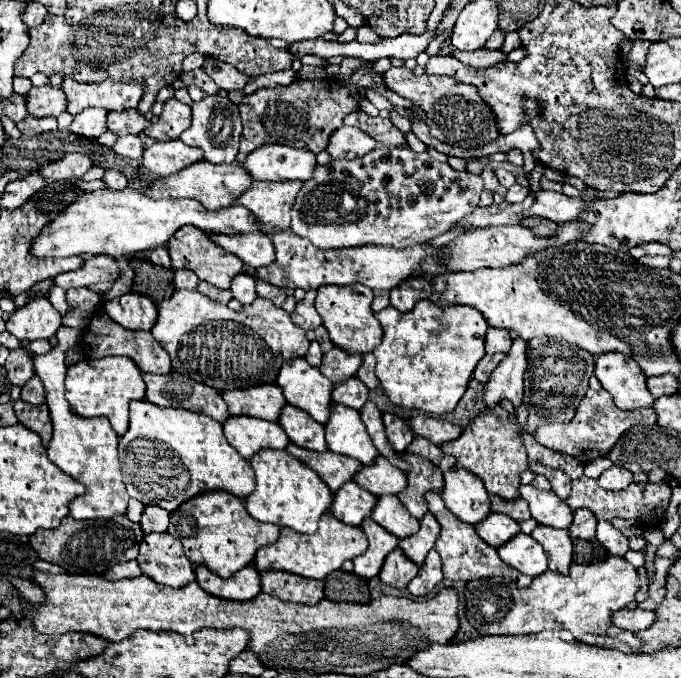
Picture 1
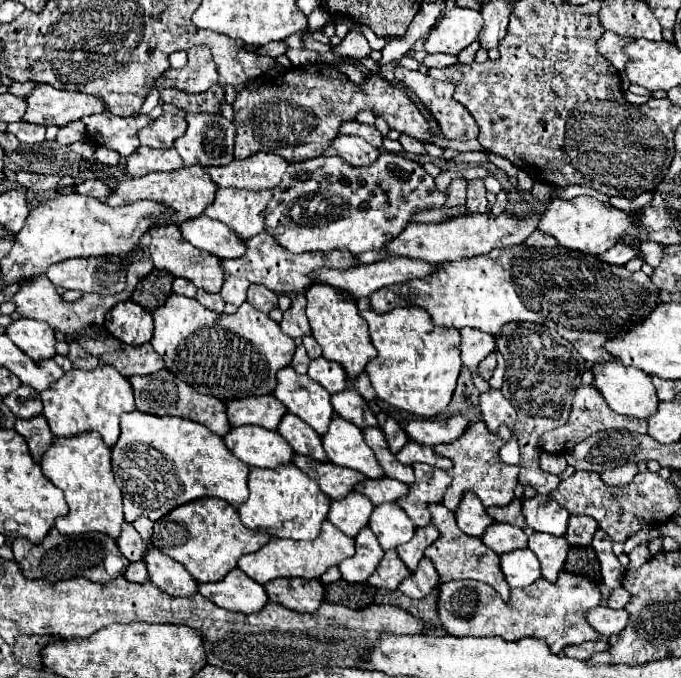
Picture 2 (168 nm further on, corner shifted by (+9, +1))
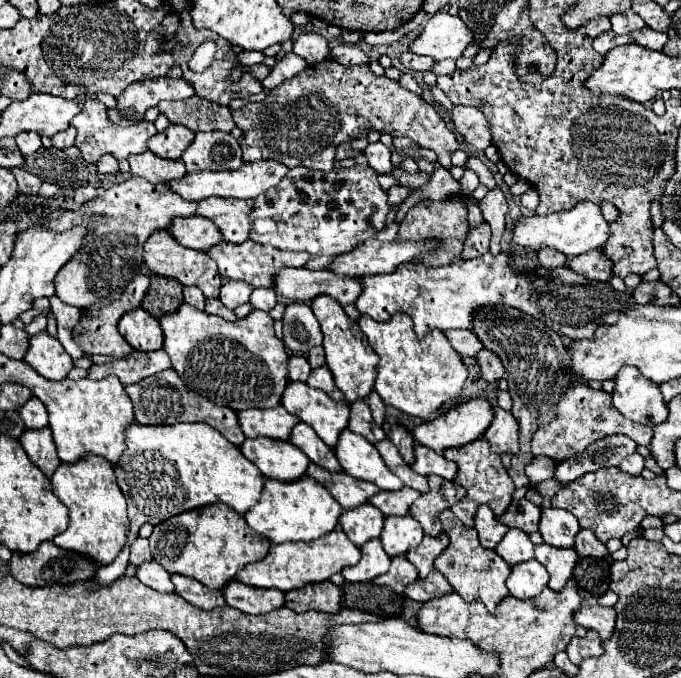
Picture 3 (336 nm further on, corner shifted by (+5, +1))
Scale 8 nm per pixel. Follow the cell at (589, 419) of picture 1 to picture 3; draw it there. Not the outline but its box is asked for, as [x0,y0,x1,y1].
[532,383,652,461]

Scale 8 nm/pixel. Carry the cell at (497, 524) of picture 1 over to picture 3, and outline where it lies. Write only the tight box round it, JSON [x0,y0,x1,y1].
[494,529,534,565]

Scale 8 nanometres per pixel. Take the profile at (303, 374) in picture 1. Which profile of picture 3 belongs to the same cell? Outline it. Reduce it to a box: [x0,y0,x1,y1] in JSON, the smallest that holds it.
[282,381,350,447]

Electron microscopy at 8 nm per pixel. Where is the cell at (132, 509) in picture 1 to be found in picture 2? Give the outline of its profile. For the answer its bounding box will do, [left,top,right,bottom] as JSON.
[118,523,148,563]

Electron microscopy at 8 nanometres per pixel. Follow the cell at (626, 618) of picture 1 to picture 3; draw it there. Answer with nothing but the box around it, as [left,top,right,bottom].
[574,607,616,639]

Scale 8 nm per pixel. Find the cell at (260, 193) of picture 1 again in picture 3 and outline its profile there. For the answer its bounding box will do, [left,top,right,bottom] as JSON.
[198,199,254,243]

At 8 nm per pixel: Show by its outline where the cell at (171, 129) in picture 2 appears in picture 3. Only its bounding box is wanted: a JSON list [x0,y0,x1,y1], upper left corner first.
[148,123,194,159]

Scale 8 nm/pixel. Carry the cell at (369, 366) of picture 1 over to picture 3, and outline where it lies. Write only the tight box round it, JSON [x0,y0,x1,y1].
[364,391,384,425]

